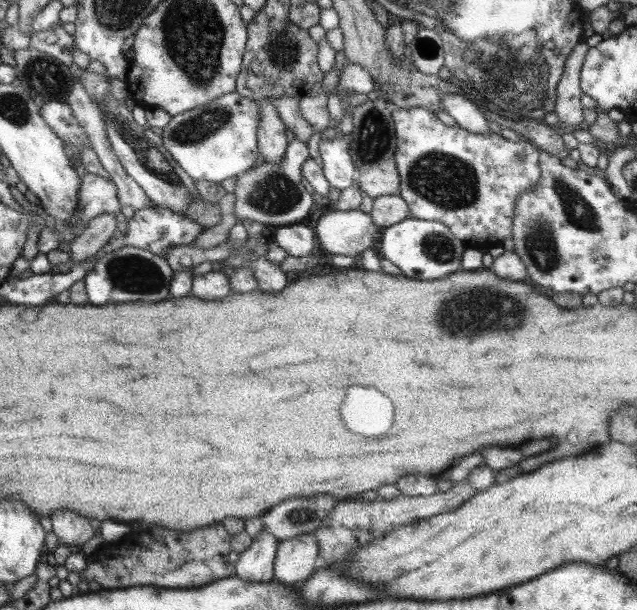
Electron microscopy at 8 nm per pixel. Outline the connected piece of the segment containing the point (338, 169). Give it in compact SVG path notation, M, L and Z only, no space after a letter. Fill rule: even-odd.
M345 112L337 137L321 140L319 143L324 176L331 187L338 188L340 191L352 187L356 182L356 163L349 151L352 130L352 115L347 115Z

